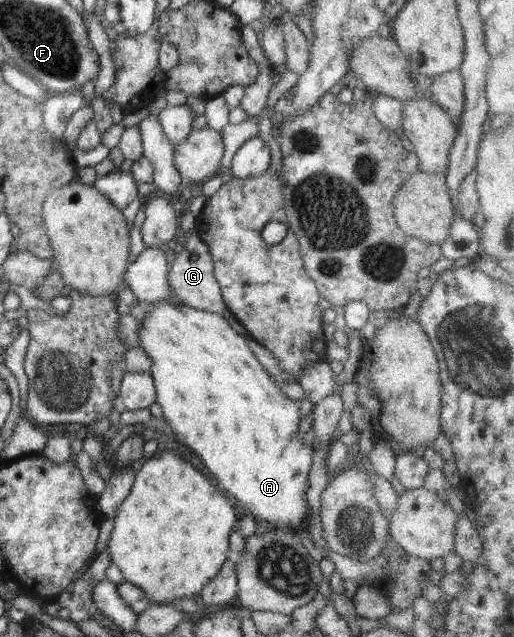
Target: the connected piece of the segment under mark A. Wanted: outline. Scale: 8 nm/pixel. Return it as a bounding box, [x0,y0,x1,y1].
[139,297,314,531]

